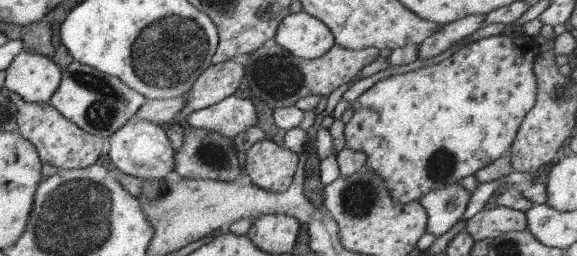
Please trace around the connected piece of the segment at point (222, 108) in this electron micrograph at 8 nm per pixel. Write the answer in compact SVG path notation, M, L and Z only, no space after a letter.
M234 95L189 114L185 120L187 127L219 133L231 142L238 134L257 124L257 114L251 101Z

